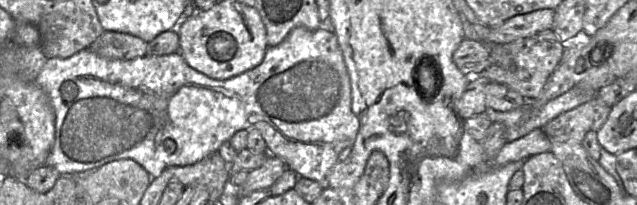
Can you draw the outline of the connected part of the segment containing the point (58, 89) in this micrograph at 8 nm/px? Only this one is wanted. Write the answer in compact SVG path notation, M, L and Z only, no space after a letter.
M305 27L294 28L280 44L268 47L260 65L226 80L213 79L197 71L186 62L179 52L121 60L104 58L91 49L85 49L66 59L47 59L34 82L47 94L55 114L54 144L44 165L55 168L59 174L83 172L116 160L132 159L140 164L154 179L160 176L164 169L169 166L192 165L219 151L221 145L229 141L239 130L256 129L262 134L268 147L268 153L283 159L288 168L292 169L298 177L325 183L328 173L338 162L340 152L346 147L353 146L360 128L359 117L352 110L350 76L337 36L334 32L321 28L316 30L309 30Z

